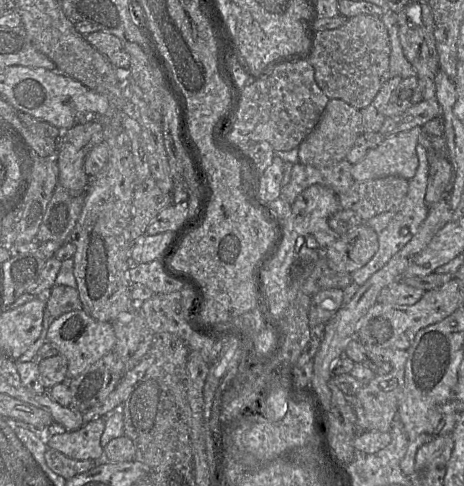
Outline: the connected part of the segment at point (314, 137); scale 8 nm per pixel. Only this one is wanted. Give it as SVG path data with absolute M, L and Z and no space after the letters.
M329 99L313 130L298 146L298 159L301 164L317 168L332 166L344 159L363 132L362 114L341 99Z

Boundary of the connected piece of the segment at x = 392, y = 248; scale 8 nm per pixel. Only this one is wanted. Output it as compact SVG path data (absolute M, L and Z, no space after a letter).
M420 144L416 145L418 167L415 175L408 180L408 191L399 210L394 214L385 229L378 233L378 250L370 261L362 268L351 274L352 281L363 285L375 272L380 270L397 252L399 252L417 233L420 225L426 219L429 207L425 203L428 184L429 161L426 149Z

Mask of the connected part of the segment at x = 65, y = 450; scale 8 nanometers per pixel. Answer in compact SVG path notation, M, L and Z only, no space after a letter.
M106 417L96 418L85 423L76 431L56 428L44 431L45 442L49 448L59 451L75 460L98 460L104 448L101 437L105 429Z

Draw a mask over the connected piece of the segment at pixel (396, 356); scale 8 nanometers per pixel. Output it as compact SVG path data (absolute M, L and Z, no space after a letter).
M372 344L364 345L366 350L372 355L389 362L392 369L389 373L376 375L369 383L362 384L362 387L355 396L347 396L357 416L357 434L359 431L389 432L392 421L398 412L401 390L404 386L404 374L408 353L407 350L384 348Z

